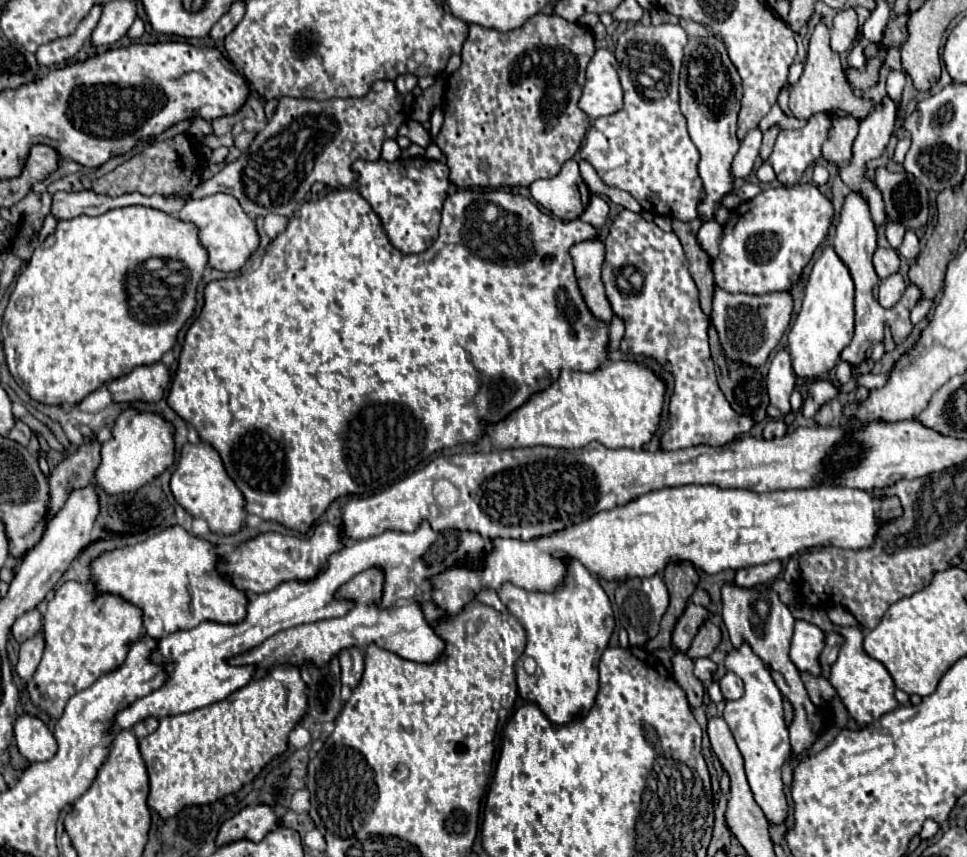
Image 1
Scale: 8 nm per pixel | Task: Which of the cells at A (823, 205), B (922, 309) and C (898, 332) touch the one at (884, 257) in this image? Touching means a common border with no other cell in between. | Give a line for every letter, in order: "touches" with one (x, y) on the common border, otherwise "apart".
A: apart
B: apart
C: touches (873, 264)

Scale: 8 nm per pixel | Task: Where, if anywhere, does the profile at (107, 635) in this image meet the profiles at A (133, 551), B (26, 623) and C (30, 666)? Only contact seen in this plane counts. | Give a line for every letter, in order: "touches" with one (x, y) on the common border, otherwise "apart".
A: touches (123, 600)
B: touches (42, 624)
C: touches (40, 658)

